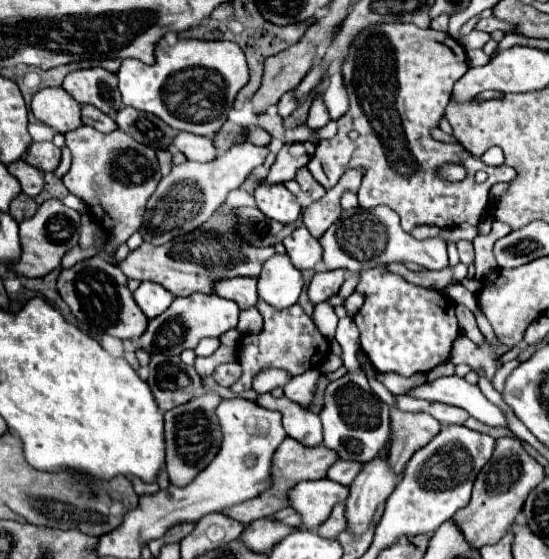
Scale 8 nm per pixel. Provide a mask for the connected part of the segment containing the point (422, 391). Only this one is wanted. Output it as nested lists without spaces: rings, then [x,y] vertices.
[[[447,376],[447,378],[437,378],[433,382],[427,382],[415,390],[409,392],[411,396],[423,398],[423,400],[435,400],[451,406],[459,406],[469,412],[469,416],[477,418],[479,422],[487,426],[507,426],[507,418],[497,408],[491,404],[483,392],[479,390],[477,384],[469,384],[465,378],[459,376]]]

